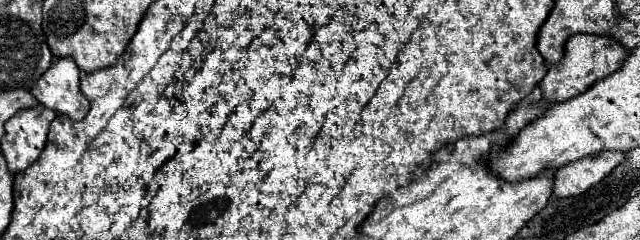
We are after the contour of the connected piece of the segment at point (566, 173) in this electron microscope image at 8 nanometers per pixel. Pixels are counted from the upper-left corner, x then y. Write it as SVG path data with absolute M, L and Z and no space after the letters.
M598 152L578 162L570 162L556 170L554 194L560 198L584 194L588 188L606 178L622 160L622 152Z

